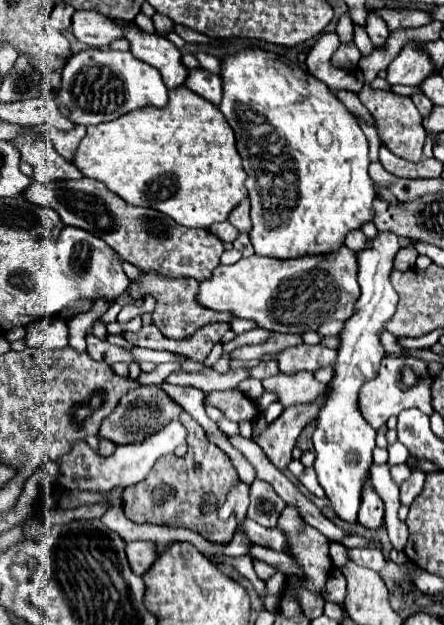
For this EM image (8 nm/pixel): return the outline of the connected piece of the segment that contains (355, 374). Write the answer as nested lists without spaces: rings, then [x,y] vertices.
[[[379,232],[379,236],[371,240],[371,244],[373,248],[357,254],[359,258],[357,282],[361,286],[361,298],[357,302],[357,312],[345,322],[345,330],[339,334],[341,346],[337,362],[333,366],[333,378],[329,382],[331,392],[325,400],[325,406],[319,412],[313,444],[317,454],[315,456],[317,480],[325,490],[325,496],[329,498],[333,512],[343,522],[357,524],[357,510],[359,510],[359,522],[369,530],[379,530],[383,526],[383,502],[375,494],[371,480],[367,480],[369,468],[373,464],[375,430],[363,420],[357,408],[357,394],[367,380],[375,378],[375,372],[379,370],[379,364],[385,356],[385,348],[379,342],[379,332],[385,328],[385,324],[393,318],[397,310],[399,296],[393,290],[389,276],[393,270],[393,258],[401,250],[401,246],[399,238],[391,232]]]

